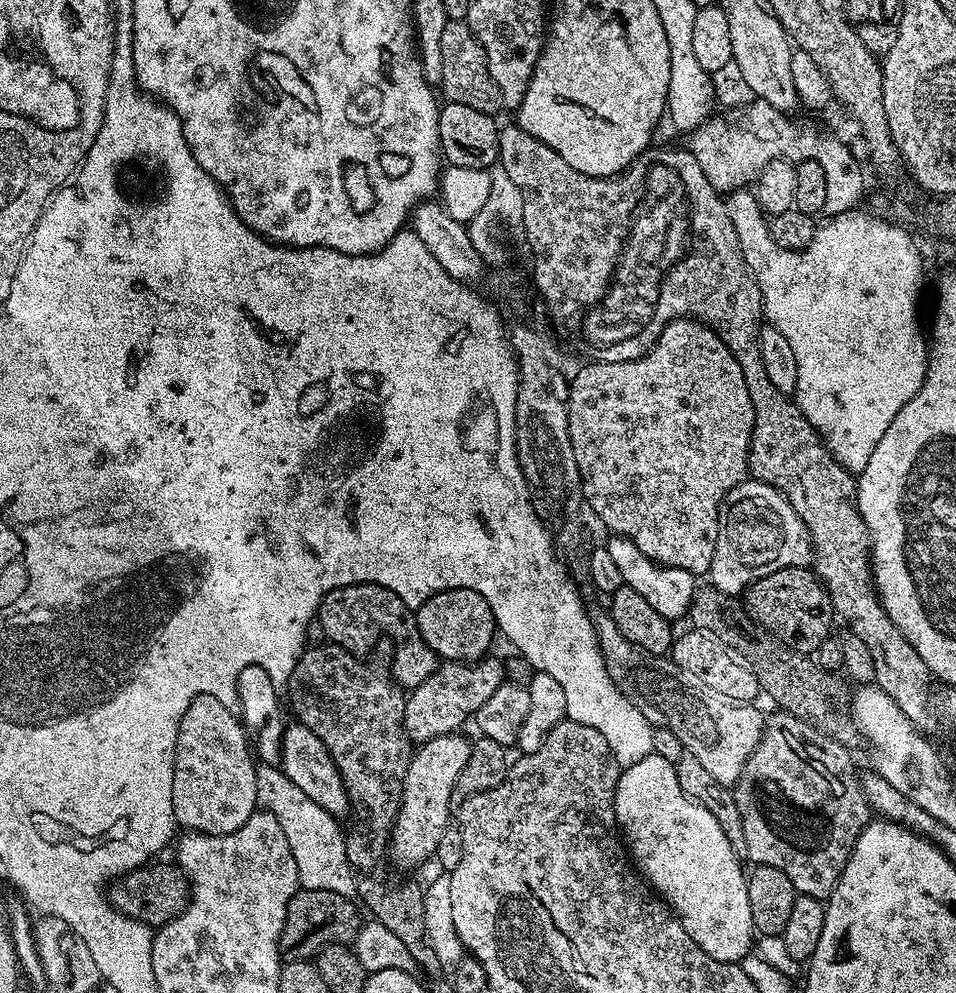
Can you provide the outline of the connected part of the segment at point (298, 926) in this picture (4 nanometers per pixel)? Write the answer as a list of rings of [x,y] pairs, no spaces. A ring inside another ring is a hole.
[[[306,887],[297,890],[288,903],[286,922],[280,935],[280,951],[283,959],[311,961],[316,953],[328,944],[351,945],[362,923],[361,909],[355,903],[352,905],[352,902],[342,894],[334,894],[330,890],[314,890]]]

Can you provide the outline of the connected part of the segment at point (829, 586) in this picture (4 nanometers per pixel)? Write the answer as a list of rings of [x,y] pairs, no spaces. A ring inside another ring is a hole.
[[[692,152],[689,156],[668,156],[668,160],[684,160],[684,164],[680,164],[680,172],[684,172],[683,180],[688,180],[692,196],[696,196],[696,256],[692,256],[688,264],[675,264],[669,270],[669,277],[664,280],[664,300],[668,300],[671,305],[678,302],[685,309],[700,308],[700,312],[704,312],[704,316],[712,320],[712,328],[720,328],[720,332],[724,332],[727,348],[735,354],[738,364],[742,366],[747,389],[750,390],[751,404],[754,406],[754,426],[748,451],[748,471],[751,479],[760,480],[763,484],[769,484],[771,488],[777,488],[788,499],[812,539],[814,571],[824,583],[824,589],[828,591],[833,613],[839,619],[840,616],[844,619],[844,624],[848,627],[845,629],[851,635],[866,642],[871,656],[874,657],[875,687],[883,690],[896,703],[898,710],[906,714],[906,718],[921,722],[920,720],[928,716],[928,695],[932,692],[934,677],[929,672],[926,662],[922,662],[918,650],[910,646],[902,630],[894,626],[890,614],[886,614],[886,610],[880,604],[876,581],[872,579],[868,527],[860,517],[860,511],[856,509],[856,480],[853,473],[848,472],[832,457],[819,432],[812,428],[800,407],[791,397],[782,394],[767,377],[766,366],[763,365],[762,352],[758,345],[762,323],[760,291],[756,279],[752,277],[742,258],[738,234],[734,234],[734,222],[730,222],[728,217],[727,203],[722,199],[721,193],[717,192],[714,186],[710,186],[710,178],[706,178],[702,166],[698,166],[698,158],[694,158]],[[692,276],[708,276],[708,280],[692,280]]]

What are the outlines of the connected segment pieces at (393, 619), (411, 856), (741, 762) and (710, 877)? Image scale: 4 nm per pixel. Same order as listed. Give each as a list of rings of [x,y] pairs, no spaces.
[[[347,584],[344,588],[336,588],[325,594],[318,613],[318,628],[319,624],[321,630],[328,635],[325,637],[347,652],[365,654],[383,636],[392,640],[390,675],[405,690],[414,689],[426,682],[426,678],[430,678],[430,674],[434,674],[438,667],[436,652],[426,646],[416,625],[413,609],[406,607],[398,594],[377,584]]]
[[[453,734],[427,740],[413,751],[404,775],[400,809],[396,821],[392,823],[392,839],[388,841],[387,859],[391,867],[393,864],[408,872],[435,857],[438,842],[442,842],[444,833],[449,831],[448,819],[454,816],[452,796],[457,795],[458,774],[462,774],[462,766],[466,766],[471,749],[469,737]]]
[[[597,615],[594,623],[608,673],[632,705],[642,710],[653,726],[678,734],[684,751],[694,754],[694,758],[702,762],[702,767],[719,784],[735,785],[753,747],[764,733],[765,713],[760,713],[755,703],[728,700],[722,694],[695,683],[683,675],[680,667],[668,656],[655,656],[634,646],[624,637],[622,630],[614,626],[611,615]]]
[[[653,754],[642,758],[642,762],[634,762],[634,766],[623,769],[620,773],[620,781],[616,784],[615,810],[616,822],[619,831],[622,833],[623,843],[630,853],[635,867],[642,873],[643,879],[647,881],[657,893],[662,894],[664,903],[672,909],[676,919],[679,920],[681,926],[686,930],[686,934],[690,934],[690,938],[694,938],[694,942],[698,942],[698,946],[702,946],[702,950],[706,950],[706,954],[710,954],[710,958],[714,958],[718,962],[734,964],[743,961],[744,957],[753,951],[752,936],[754,937],[746,868],[740,865],[741,857],[730,846],[730,838],[726,838],[722,826],[718,826],[718,818],[714,818],[714,814],[710,814],[710,810],[706,810],[706,806],[702,806],[697,800],[691,800],[682,790],[682,786],[678,786],[676,765],[666,762],[666,758]]]

